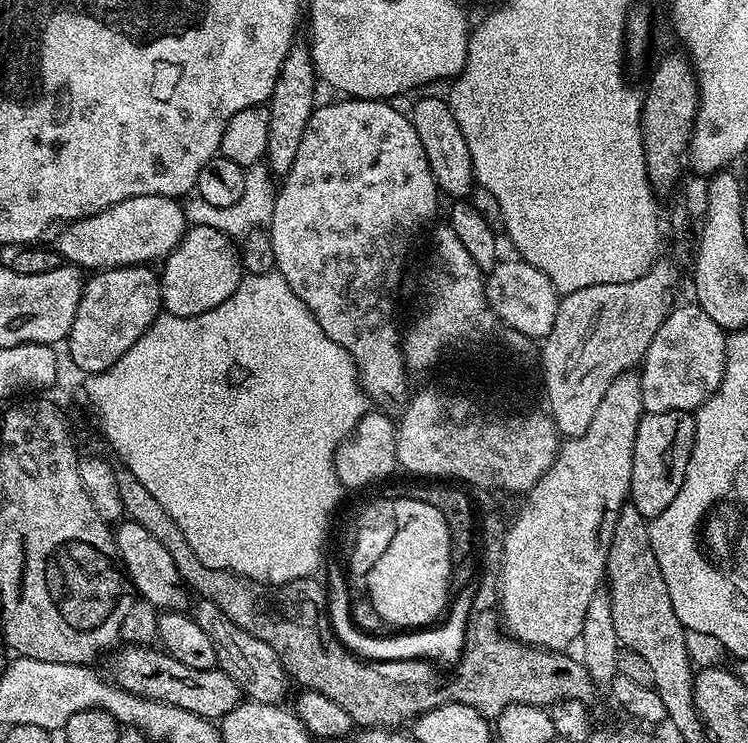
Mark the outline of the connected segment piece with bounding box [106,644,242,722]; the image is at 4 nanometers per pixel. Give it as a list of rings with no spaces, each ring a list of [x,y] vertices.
[[[120,646],[107,657],[107,660],[107,679],[122,690],[151,700],[161,700],[182,710],[190,710],[190,714],[198,714],[213,722],[225,719],[242,702],[238,682],[234,682],[234,678],[220,671],[219,667],[210,670],[190,670],[190,666],[182,666],[178,658],[156,646]]]

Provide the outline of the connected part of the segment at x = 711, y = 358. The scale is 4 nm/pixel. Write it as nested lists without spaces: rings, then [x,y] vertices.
[[[689,302],[681,308],[673,307],[662,326],[658,327],[658,332],[654,334],[638,368],[645,412],[678,410],[695,413],[696,409],[701,408],[714,395],[722,382],[726,370],[727,345],[728,336],[724,329],[716,325],[714,318],[710,318],[710,314],[706,314],[706,310],[702,310],[699,304]]]

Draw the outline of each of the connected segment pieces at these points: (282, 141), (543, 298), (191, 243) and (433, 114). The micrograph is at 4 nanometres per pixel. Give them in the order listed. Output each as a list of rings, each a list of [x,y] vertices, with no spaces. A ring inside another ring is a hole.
[[[293,45],[288,51],[286,58],[279,70],[271,98],[267,105],[270,113],[270,137],[267,138],[267,154],[265,161],[269,171],[275,177],[286,176],[293,165],[298,145],[302,142],[302,134],[305,133],[306,125],[312,117],[313,110],[317,105],[316,84],[318,77],[316,68],[313,66],[311,51],[304,45]]]
[[[519,258],[511,259],[501,259],[496,267],[487,273],[484,289],[488,295],[488,304],[494,310],[497,321],[503,327],[505,324],[505,329],[520,332],[526,338],[544,338],[550,334],[551,327],[554,326],[561,297],[550,278],[542,274],[542,270]]]
[[[191,225],[179,246],[162,262],[159,269],[160,303],[170,316],[197,316],[222,306],[234,290],[238,290],[240,279],[246,275],[242,263],[242,252],[234,245],[233,237],[213,227]]]
[[[424,96],[412,104],[410,119],[414,130],[418,130],[418,139],[422,141],[422,150],[426,150],[426,162],[430,162],[430,170],[434,174],[436,187],[445,197],[471,197],[476,184],[474,162],[470,158],[470,146],[466,146],[466,138],[462,138],[462,130],[450,110],[447,99],[440,96]]]

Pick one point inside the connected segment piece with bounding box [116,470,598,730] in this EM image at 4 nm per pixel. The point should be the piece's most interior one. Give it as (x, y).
(494, 671)

